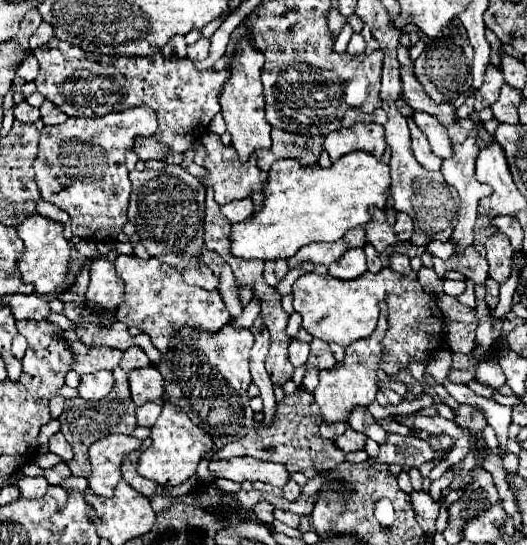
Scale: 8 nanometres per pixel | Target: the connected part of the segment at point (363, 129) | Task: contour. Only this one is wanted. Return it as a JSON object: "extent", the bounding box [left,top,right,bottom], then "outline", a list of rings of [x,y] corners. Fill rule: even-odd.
{"extent":[325,124,385,162],"outline":[[[353,124],[351,128],[341,128],[339,132],[325,136],[325,150],[329,152],[331,162],[355,150],[365,150],[375,158],[381,158],[385,146],[383,126],[379,124]]]}

